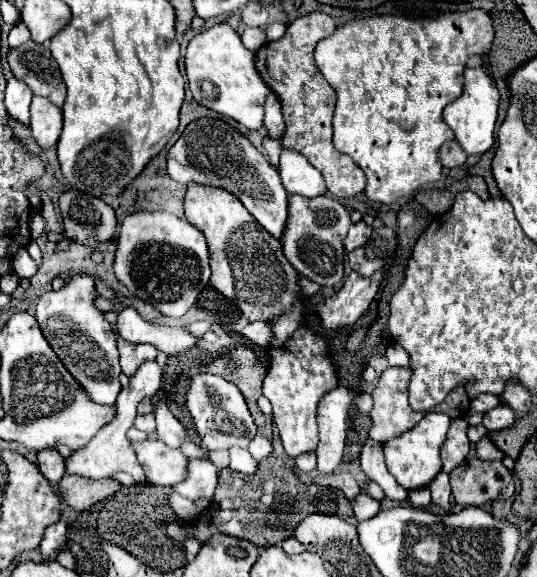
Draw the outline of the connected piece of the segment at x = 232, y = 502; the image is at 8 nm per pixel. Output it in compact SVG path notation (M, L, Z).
M274 429L274 451L268 459L260 461L260 467L254 475L242 475L230 469L222 469L218 475L218 487L214 493L216 513L214 517L198 517L194 521L196 525L196 537L200 543L206 543L210 535L216 531L222 531L232 537L248 539L250 543L258 547L266 545L278 545L288 535L292 535L292 529L312 513L324 513L324 515L336 515L342 519L352 517L352 505L344 497L342 491L332 487L320 487L316 483L300 483L294 475L294 459L284 453L284 447L280 445L280 439Z

